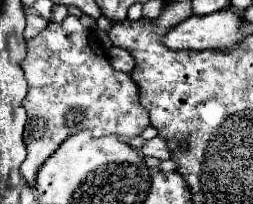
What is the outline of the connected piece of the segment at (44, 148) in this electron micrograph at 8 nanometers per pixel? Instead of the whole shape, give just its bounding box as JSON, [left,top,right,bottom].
[22,16,150,188]

